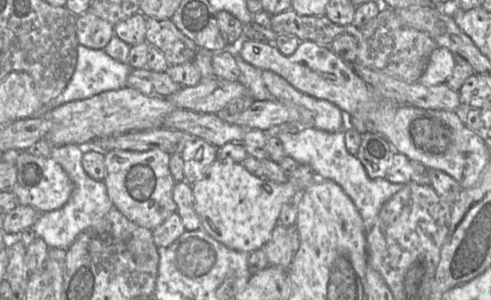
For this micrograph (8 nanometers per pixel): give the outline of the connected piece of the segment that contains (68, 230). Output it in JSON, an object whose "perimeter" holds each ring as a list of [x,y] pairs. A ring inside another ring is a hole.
{"perimeter":[[[76,144],[54,146],[50,157],[59,163],[73,183],[73,191],[67,203],[61,208],[45,213],[40,213],[33,225],[36,237],[44,240],[49,248],[68,249],[80,233],[95,225],[104,217],[113,204],[107,194],[103,180],[91,178],[82,166],[82,149]]]}

